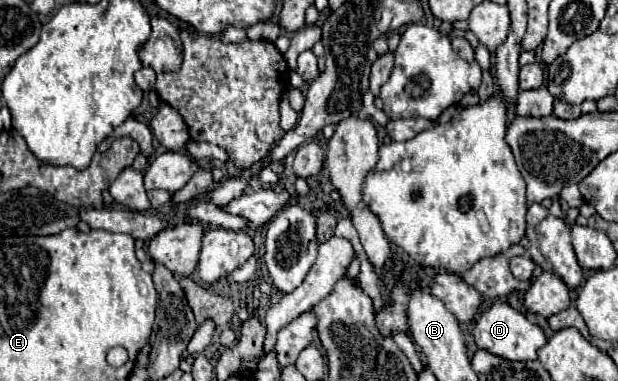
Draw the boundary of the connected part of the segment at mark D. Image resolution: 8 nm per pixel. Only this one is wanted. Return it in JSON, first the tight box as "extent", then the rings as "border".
{"extent":[473,303,547,361],"border":[[[495,303],[487,311],[483,311],[475,321],[473,337],[479,349],[487,349],[509,361],[533,361],[537,359],[537,349],[547,343],[547,337],[543,335],[541,327],[531,325],[525,315],[521,315],[507,303]]]}

